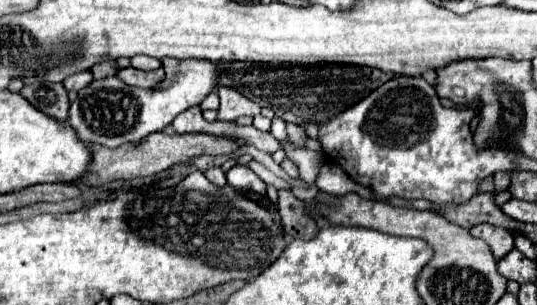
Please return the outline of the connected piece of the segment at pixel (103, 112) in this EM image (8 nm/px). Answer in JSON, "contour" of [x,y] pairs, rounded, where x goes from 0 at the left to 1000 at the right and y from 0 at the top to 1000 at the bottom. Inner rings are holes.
{"contour":[[[304,190],[307,259],[287,308],[235,302],[235,275],[209,249],[175,262],[168,282],[145,302],[145,321],[130,348],[127,407],[138,420],[153,466],[182,466],[201,485],[220,485],[235,466],[261,466],[276,439],[305,426],[346,354],[372,341],[402,282],[402,210],[380,197],[330,197]]]}

